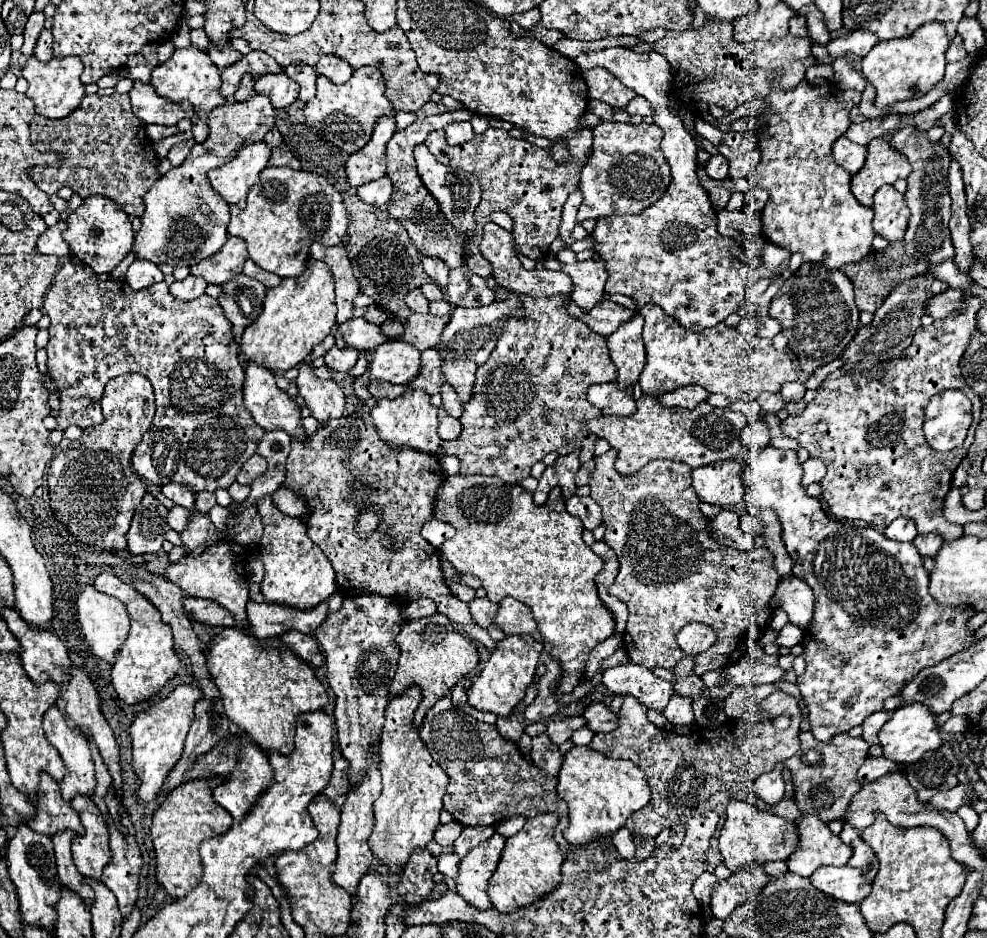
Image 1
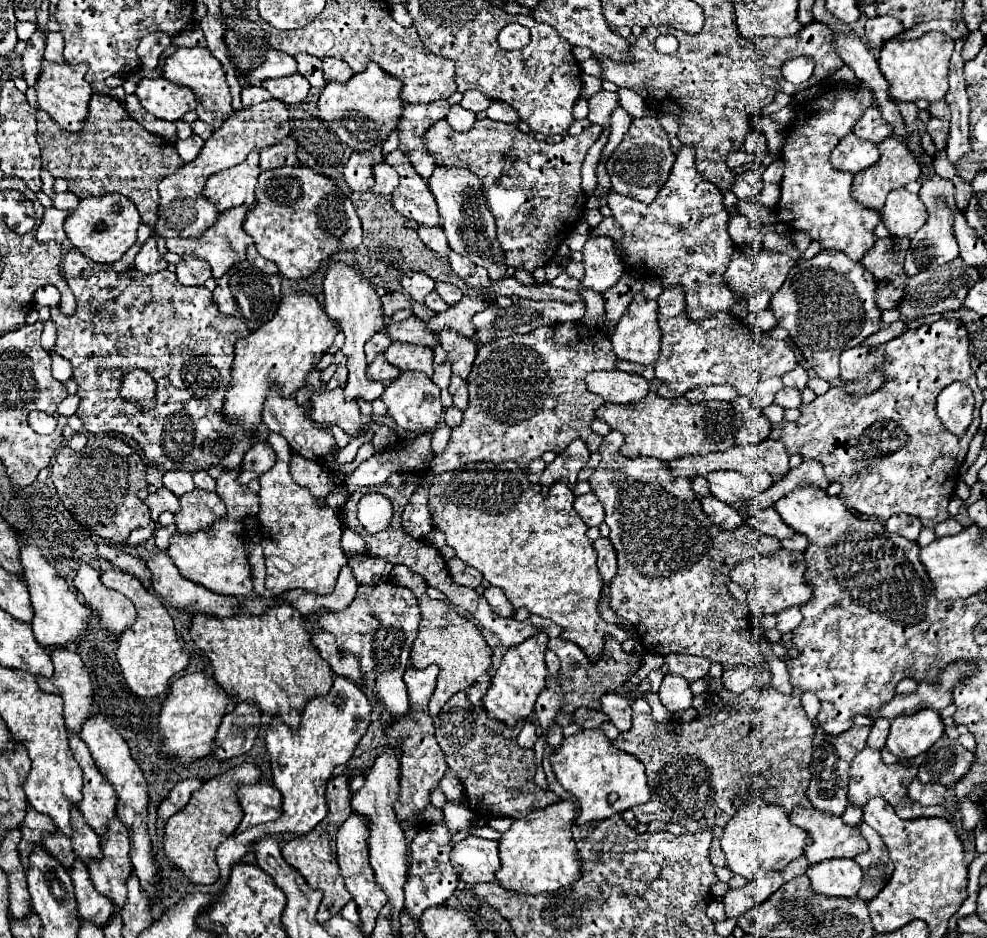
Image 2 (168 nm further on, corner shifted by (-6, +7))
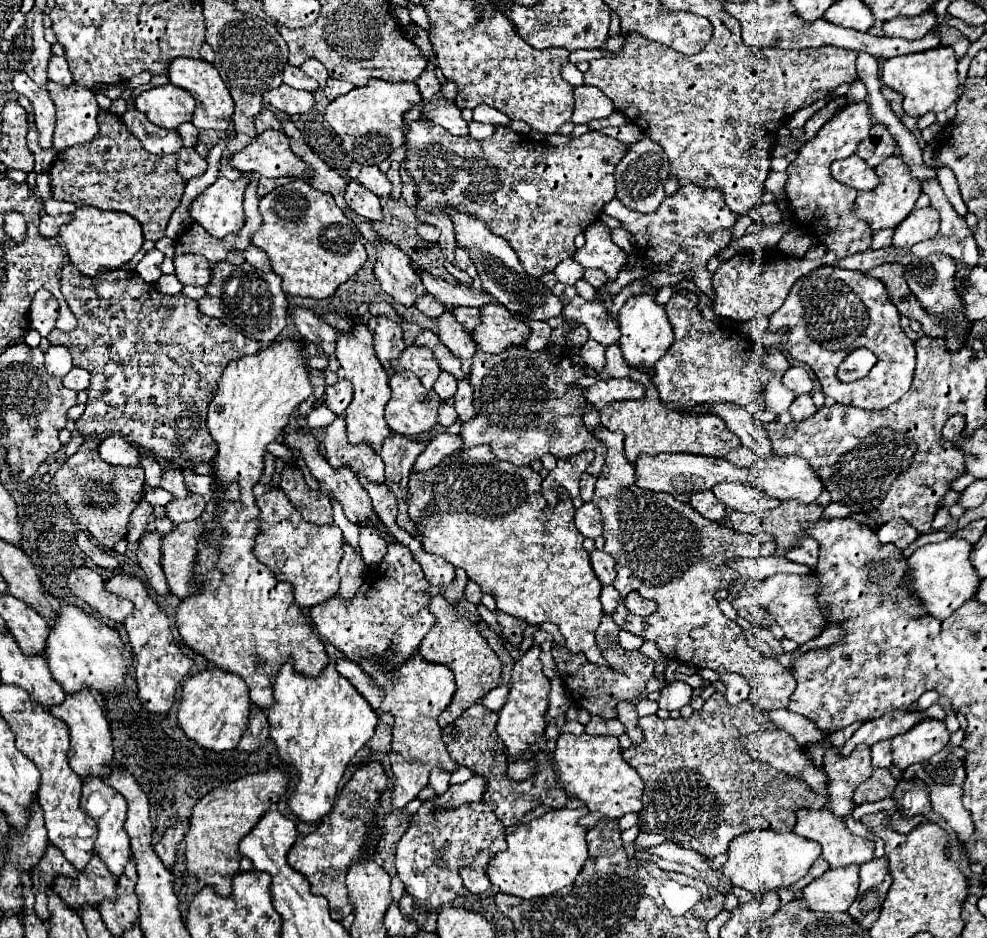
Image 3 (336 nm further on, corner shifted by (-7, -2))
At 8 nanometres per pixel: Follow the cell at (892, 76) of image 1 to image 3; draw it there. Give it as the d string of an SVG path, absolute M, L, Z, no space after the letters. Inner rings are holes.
M951 47L927 49L905 57L891 57L881 69L881 81L903 95L903 109L909 115L925 115L929 111L945 111L957 99L957 59Z

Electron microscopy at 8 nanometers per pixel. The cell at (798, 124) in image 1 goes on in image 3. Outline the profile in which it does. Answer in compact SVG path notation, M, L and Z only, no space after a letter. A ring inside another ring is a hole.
M865 101L861 103L849 103L841 111L837 111L819 131L813 139L809 139L801 149L797 159L787 169L787 183L785 193L787 201L793 213L793 219L801 227L813 227L819 241L825 243L829 251L837 255L837 259L843 259L847 255L855 255L861 251L867 251L871 247L871 227L863 219L857 219L853 211L853 203L857 197L857 191L853 191L847 185L841 185L831 177L829 165L837 159L849 157L857 151L857 145L869 135L869 129L873 127L873 117L869 113L869 105Z

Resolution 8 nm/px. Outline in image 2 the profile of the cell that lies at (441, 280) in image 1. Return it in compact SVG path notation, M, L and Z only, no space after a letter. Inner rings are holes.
M420 226L418 228L418 234L420 234L420 240L432 248L434 252L438 252L440 256L448 258L448 254L452 252L450 246L448 246L448 240L446 240L446 234L440 226Z

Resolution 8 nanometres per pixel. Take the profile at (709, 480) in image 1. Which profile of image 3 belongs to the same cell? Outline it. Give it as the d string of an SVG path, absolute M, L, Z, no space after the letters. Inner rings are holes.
M721 483L713 489L715 497L731 511L767 511L779 505L779 499L765 495L757 487L743 487L739 483Z

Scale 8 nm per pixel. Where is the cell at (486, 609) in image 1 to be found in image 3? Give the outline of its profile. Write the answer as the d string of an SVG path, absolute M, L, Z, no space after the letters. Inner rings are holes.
M499 609L495 611L495 617L497 617L497 623L501 625L503 633L507 635L507 639L509 639L511 643L519 645L521 639L523 639L523 629L527 627L527 623L523 623L521 619L515 619L515 617L511 617L511 615L505 615L505 613L499 611Z

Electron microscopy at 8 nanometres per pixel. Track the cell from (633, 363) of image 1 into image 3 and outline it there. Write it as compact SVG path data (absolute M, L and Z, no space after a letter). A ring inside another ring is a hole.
M637 295L627 299L627 303L621 307L617 315L617 323L621 329L619 347L623 351L625 361L631 367L653 367L657 359L671 347L673 343L673 329L667 321L663 305L653 301L653 295Z

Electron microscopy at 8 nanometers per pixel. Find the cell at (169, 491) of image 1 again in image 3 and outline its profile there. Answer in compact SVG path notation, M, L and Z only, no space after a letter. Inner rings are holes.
M167 469L167 471L163 473L161 487L163 487L165 491L169 491L173 497L179 497L179 499L183 499L183 497L189 495L189 491L187 491L187 487L185 487L185 481L183 481L183 473L181 473L179 469Z

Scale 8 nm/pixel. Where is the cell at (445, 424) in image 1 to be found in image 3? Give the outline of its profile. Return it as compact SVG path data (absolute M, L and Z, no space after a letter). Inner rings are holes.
M441 403L441 405L439 405L439 423L441 423L443 427L449 427L449 425L453 425L455 421L457 421L457 413L455 413L453 405Z

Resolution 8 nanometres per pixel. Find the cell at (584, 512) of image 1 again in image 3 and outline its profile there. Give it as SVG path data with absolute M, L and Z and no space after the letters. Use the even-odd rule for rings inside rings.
M585 503L585 505L579 507L577 513L575 513L575 525L577 525L577 529L583 533L583 537L589 537L589 539L601 537L603 519L601 519L599 509L597 509L593 503Z

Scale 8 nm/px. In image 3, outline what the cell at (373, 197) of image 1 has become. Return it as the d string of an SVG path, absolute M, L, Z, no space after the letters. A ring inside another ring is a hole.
M353 163L349 167L349 177L359 181L363 187L373 191L381 199L391 195L391 183L389 183L387 175L377 165L359 165L359 163Z

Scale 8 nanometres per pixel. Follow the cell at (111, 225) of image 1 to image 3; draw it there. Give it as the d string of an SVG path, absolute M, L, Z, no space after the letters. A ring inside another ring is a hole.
M79 207L73 213L73 221L61 227L59 237L67 247L71 263L89 277L123 267L143 245L141 225L135 221L135 217L119 211L103 211L97 207Z

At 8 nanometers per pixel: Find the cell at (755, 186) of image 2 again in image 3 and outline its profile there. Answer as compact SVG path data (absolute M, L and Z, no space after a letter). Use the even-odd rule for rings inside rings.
M759 203L753 209L749 209L747 215L757 223L761 223L761 221L763 223L777 223L777 219L781 219L781 213L775 203Z

